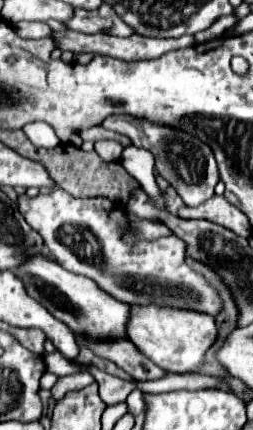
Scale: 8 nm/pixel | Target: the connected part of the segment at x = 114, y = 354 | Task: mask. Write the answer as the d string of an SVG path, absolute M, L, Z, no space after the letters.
M77 337L77 343L87 345L97 357L113 361L117 367L127 371L135 381L159 379L165 375L165 371L159 369L147 357L143 357L131 341L111 341L111 345L103 345L103 341L83 341L83 337Z

